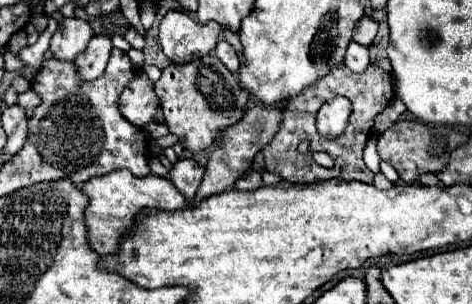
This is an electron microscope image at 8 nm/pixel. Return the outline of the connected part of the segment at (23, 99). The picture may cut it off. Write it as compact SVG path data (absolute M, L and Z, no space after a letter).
M30 88L26 92L22 92L18 96L18 106L24 106L24 108L36 108L40 104L40 96Z

